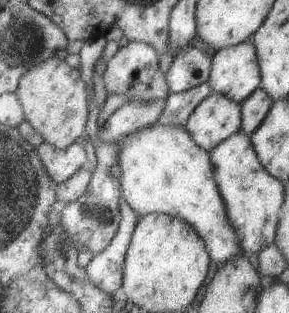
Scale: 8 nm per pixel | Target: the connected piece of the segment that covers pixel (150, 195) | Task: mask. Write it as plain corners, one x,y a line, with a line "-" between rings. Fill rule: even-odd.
173,125
147,126
125,135
117,145
121,199
125,200
133,212
140,217
149,213
165,213
183,221
185,225
191,225
191,229
201,237
209,259
217,268
231,261
237,253
244,253
239,246
239,237
227,220
225,205
213,178
209,155
195,145
186,129

